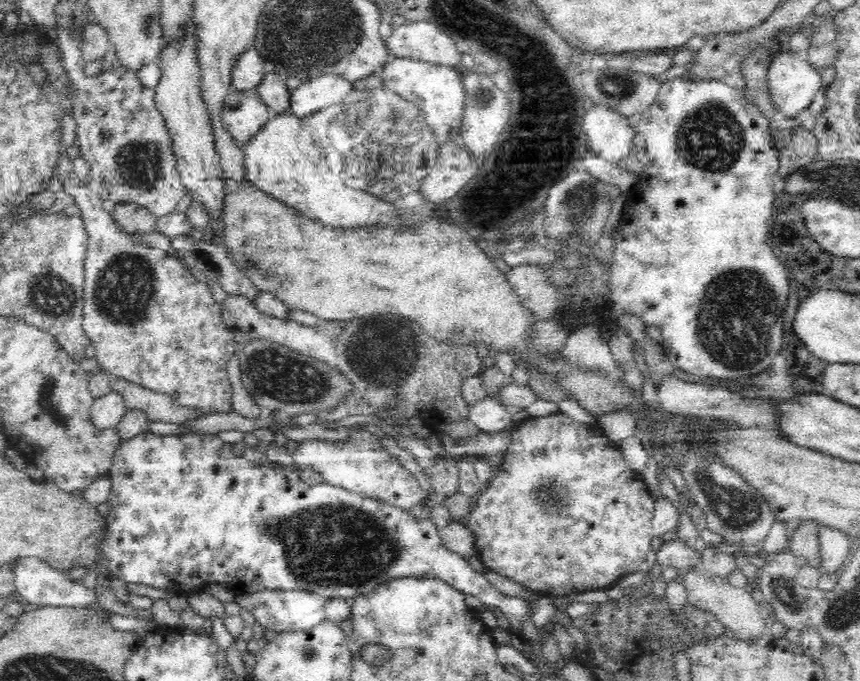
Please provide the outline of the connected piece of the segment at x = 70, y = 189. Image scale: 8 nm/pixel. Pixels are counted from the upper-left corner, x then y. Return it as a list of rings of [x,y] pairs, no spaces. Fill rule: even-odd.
[[[59,140],[58,164],[55,168],[61,179],[61,186],[72,198],[73,204],[80,209],[82,220],[84,221],[86,232],[88,233],[88,250],[84,262],[84,331],[90,338],[92,345],[96,348],[95,357],[101,369],[110,372],[113,379],[124,379],[134,384],[140,384],[145,388],[171,394],[177,398],[179,404],[189,406],[189,408],[202,409],[204,414],[223,413],[232,410],[233,387],[231,386],[229,376],[227,375],[228,362],[234,356],[234,351],[238,342],[235,340],[233,332],[227,328],[220,312],[220,304],[216,302],[214,294],[210,293],[210,288],[206,282],[200,282],[196,276],[192,275],[186,265],[180,259],[171,256],[166,250],[150,247],[144,241],[134,239],[132,235],[120,228],[113,216],[106,212],[102,207],[102,199],[87,185],[82,185],[82,178],[74,170],[74,158],[68,156],[68,146],[64,145],[64,140]]]

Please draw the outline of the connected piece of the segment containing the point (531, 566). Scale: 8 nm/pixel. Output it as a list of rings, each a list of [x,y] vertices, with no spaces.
[[[557,412],[547,416],[527,417],[514,424],[509,446],[504,453],[500,470],[496,477],[485,485],[482,494],[473,501],[473,507],[465,524],[474,533],[478,558],[491,572],[510,578],[530,590],[538,591],[541,596],[566,597],[588,590],[611,590],[622,576],[638,572],[645,567],[646,554],[652,544],[651,520],[655,509],[654,497],[648,492],[644,481],[638,478],[636,471],[630,469],[622,453],[613,446],[613,442],[603,436],[594,425],[579,423],[568,415]]]

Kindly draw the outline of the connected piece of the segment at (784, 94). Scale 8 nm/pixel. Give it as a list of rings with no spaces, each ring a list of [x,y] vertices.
[[[780,52],[768,70],[768,90],[779,116],[786,118],[802,117],[806,114],[808,106],[817,100],[822,90],[822,80],[819,69],[815,69],[805,57],[791,52]]]

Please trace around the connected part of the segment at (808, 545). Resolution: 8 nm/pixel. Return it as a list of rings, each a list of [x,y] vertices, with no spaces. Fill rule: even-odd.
[[[803,521],[792,536],[788,537],[788,548],[796,555],[805,558],[808,563],[821,570],[821,558],[819,555],[818,530],[821,524],[812,521]]]

